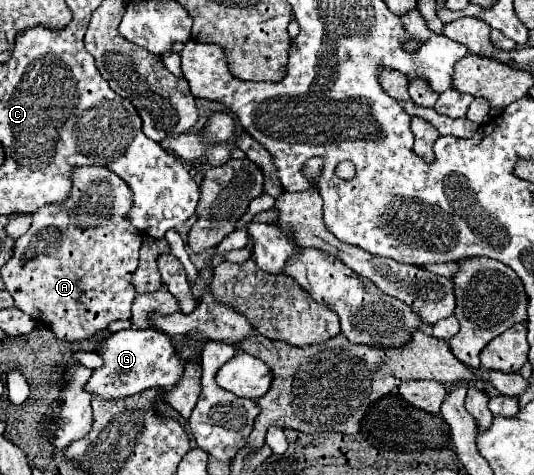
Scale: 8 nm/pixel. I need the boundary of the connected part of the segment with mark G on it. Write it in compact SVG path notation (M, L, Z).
M147 328L147 330L121 330L107 336L99 342L97 354L103 358L103 366L95 368L91 378L85 384L85 392L99 396L101 400L119 400L133 394L139 394L147 388L169 388L183 376L183 364L179 356L175 356L175 348L171 338L163 332Z

